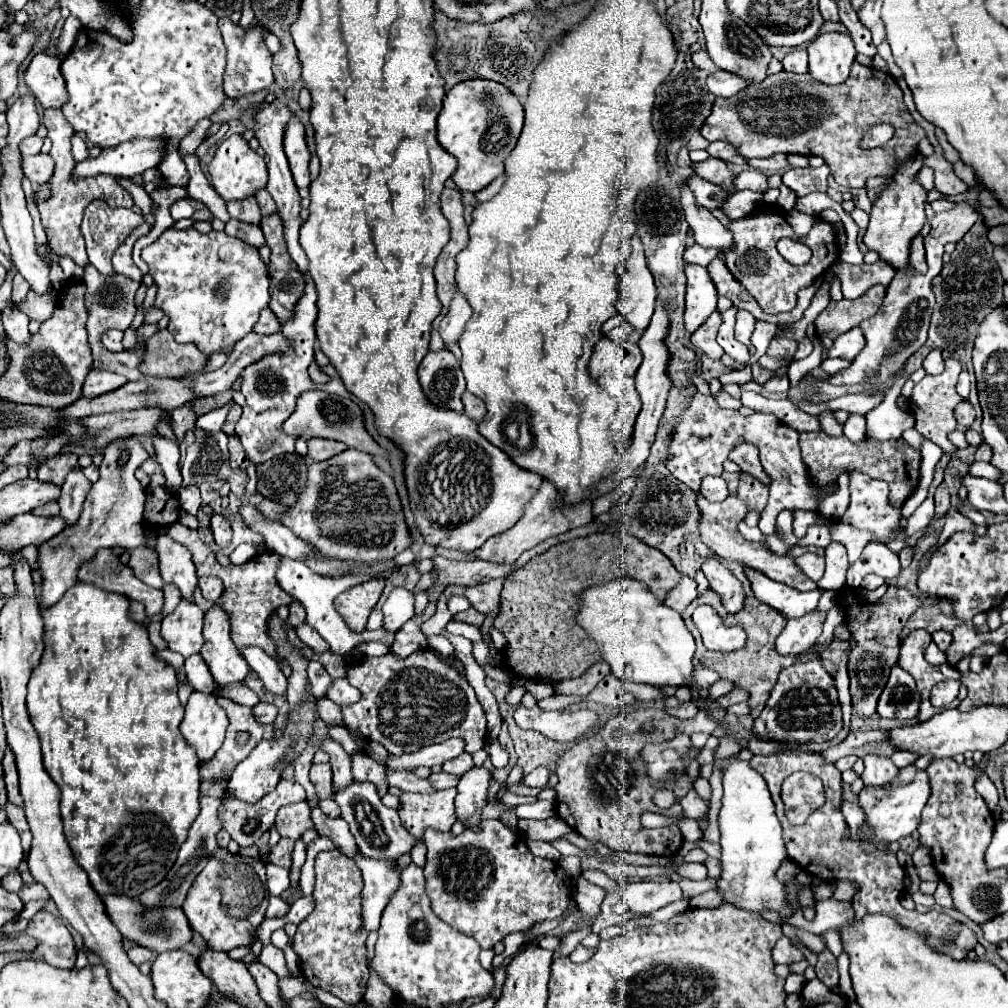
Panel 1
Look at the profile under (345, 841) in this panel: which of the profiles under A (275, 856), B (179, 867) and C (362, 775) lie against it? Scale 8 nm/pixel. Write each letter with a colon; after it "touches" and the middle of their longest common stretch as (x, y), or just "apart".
A: apart
B: apart
C: apart

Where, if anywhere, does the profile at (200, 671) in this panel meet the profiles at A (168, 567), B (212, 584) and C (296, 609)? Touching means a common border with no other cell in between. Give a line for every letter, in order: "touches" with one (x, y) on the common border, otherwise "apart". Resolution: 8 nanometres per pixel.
A: apart
B: apart
C: apart

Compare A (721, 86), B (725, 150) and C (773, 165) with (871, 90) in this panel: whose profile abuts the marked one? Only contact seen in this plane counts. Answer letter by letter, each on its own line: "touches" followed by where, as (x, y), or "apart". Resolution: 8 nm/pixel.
A: touches (734, 94)
B: touches (732, 145)
C: touches (769, 155)

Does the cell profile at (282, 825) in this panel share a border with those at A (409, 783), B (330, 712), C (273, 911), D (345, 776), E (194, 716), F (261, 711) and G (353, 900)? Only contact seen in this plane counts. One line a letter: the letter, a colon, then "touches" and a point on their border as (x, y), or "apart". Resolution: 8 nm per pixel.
A: apart
B: apart
C: apart
D: apart
E: apart
F: apart
G: apart

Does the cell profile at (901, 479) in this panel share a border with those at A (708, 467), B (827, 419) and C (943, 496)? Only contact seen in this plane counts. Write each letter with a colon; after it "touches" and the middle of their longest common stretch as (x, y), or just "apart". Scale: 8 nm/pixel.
A: touches (806, 467)
B: touches (831, 434)
C: apart

